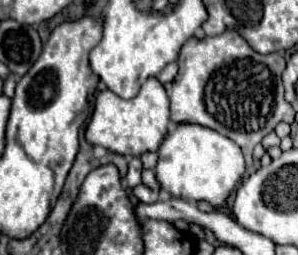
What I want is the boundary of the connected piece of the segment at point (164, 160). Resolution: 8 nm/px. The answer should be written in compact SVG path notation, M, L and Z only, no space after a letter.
M198 124L172 126L158 150L158 156L156 178L164 192L182 200L204 200L214 208L228 206L230 194L246 172L242 150L230 138Z

